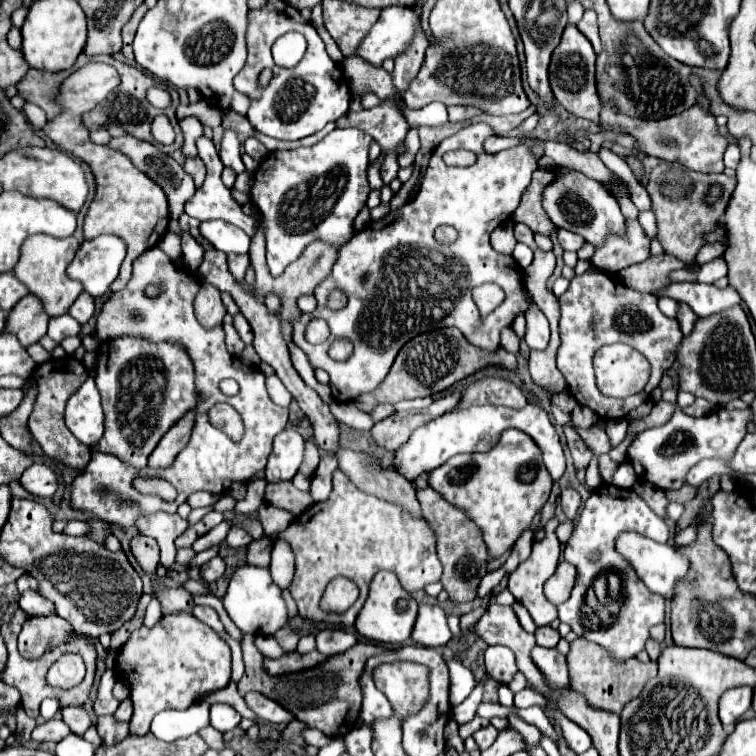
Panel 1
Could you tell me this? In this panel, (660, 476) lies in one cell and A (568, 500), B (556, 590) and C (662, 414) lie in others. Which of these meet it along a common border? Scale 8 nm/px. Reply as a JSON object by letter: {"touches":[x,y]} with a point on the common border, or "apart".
{"A":"apart","B":"apart","C":{"touches":[661,424]}}

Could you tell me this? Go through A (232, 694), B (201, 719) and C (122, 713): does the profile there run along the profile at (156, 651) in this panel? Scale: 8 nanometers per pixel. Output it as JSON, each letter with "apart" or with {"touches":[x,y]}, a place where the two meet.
{"A":{"touches":[216,690]},"B":{"touches":[170,708]},"C":{"touches":[132,708]}}

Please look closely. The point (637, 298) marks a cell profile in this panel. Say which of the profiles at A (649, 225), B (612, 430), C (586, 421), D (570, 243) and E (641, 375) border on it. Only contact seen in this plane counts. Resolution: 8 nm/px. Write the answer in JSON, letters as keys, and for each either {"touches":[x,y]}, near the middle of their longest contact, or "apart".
{"A":"apart","B":{"touches":[616,419]},"C":{"touches":[590,409]},"D":"apart","E":{"touches":[633,349]}}

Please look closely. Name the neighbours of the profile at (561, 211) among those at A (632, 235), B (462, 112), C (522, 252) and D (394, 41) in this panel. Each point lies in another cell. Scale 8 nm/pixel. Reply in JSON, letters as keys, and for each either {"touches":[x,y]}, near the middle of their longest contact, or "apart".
{"A":{"touches":[613,234]},"B":"apart","C":"apart","D":"apart"}

